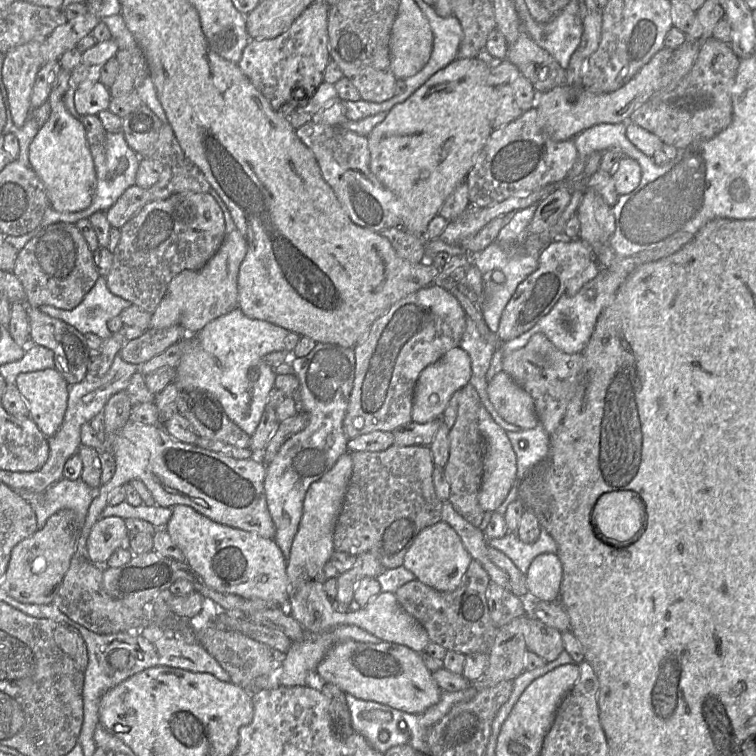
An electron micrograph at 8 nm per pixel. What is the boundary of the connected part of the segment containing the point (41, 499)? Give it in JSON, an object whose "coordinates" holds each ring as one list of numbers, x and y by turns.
{"coordinates":[[62,477,48,487,35,501,33,510,37,519,38,530,42,529,47,519,61,509,72,509,82,521,82,527,94,492,81,478,70,480]]}

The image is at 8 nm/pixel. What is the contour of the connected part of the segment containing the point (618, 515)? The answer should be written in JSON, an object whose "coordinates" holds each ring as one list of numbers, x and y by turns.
{"coordinates":[[630,491,606,492,596,501,591,520,605,543,617,547,638,534,642,522,642,506]]}

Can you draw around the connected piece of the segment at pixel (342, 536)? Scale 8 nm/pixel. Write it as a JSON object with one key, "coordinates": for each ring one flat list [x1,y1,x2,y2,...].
{"coordinates":[[392,445,384,451,354,451,350,452,353,461,353,471,350,482,345,494,341,512,338,516,333,535,334,550,338,552,348,553,352,556,358,556,362,553,373,554,385,569,393,569,403,565,404,556,413,544,418,534,425,528,432,526,441,521,441,511,443,502,439,500,435,493,433,485,433,457,429,446,397,446]]}

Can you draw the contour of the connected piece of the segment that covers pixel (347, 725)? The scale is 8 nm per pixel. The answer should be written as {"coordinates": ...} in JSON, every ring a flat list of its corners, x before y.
{"coordinates":[[321,683,320,691,329,703,333,735,339,740,347,739,355,731,345,693,331,683]]}

